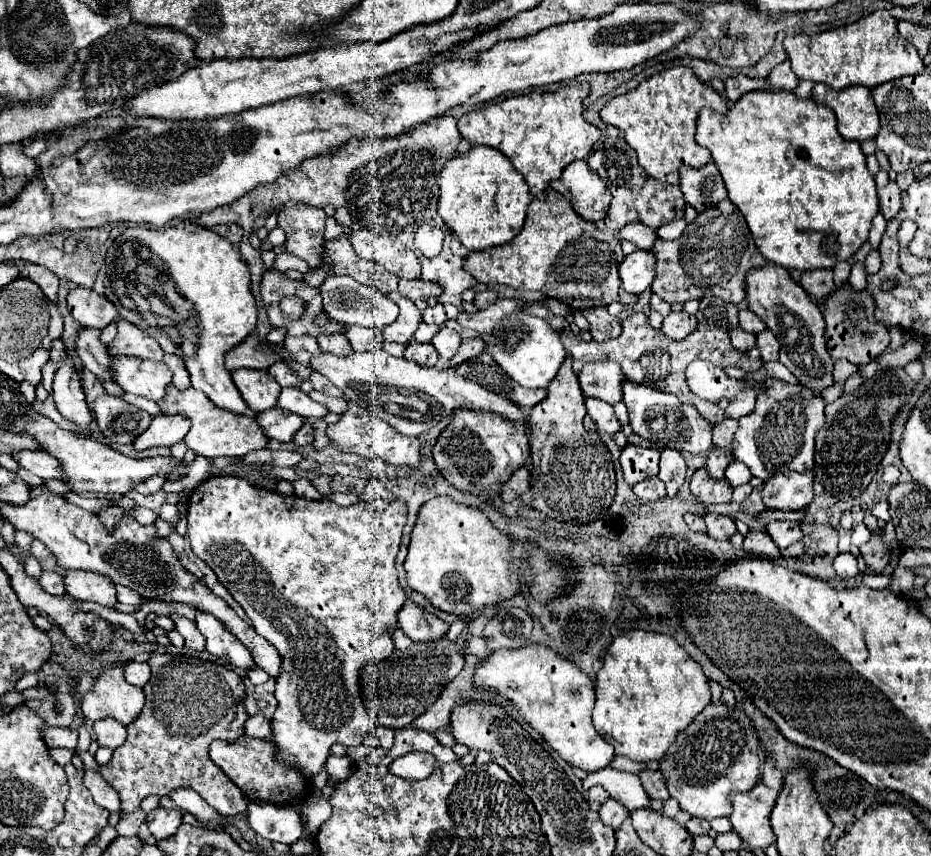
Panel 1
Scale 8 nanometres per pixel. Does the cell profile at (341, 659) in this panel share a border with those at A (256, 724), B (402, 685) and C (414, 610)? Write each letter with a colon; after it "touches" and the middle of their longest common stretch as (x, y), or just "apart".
A: touches (271, 729)
B: touches (360, 689)
C: touches (398, 613)

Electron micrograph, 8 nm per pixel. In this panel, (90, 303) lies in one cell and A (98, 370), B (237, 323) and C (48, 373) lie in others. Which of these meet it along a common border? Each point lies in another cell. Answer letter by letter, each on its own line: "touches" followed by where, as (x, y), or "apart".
A: touches (91, 327)
B: touches (112, 304)
C: apart

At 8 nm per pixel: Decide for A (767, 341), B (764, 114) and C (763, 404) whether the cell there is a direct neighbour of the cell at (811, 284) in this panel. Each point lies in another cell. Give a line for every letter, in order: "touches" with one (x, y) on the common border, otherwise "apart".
A: apart
B: touches (818, 268)
C: apart

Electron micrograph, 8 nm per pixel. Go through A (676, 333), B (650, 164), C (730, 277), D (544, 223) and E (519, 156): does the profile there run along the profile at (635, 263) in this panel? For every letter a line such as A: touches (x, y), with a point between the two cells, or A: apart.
A: apart
B: apart
C: touches (655, 267)
D: touches (619, 276)
E: apart

